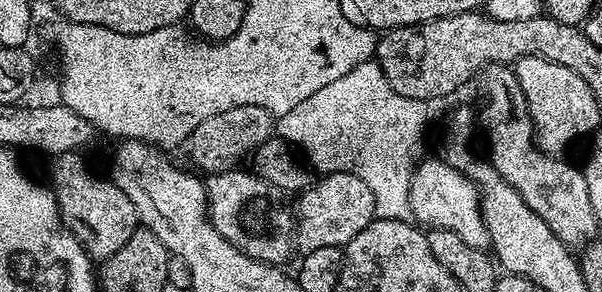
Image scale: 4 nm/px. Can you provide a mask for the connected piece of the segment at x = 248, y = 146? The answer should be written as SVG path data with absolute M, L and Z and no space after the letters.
M237 106L225 110L221 114L213 114L205 118L193 130L193 134L185 141L185 149L191 155L191 160L199 168L204 168L207 174L218 174L230 169L242 156L250 157L256 148L260 148L276 131L277 124L270 112L261 106Z

